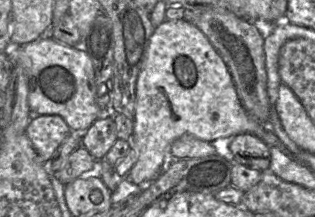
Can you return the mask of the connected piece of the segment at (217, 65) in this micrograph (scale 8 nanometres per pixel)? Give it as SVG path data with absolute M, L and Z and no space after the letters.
M166 19L154 29L145 62L137 77L135 94L133 132L126 141L136 150L137 161L124 179L136 185L155 179L172 143L188 134L209 143L220 138L250 134L292 158L268 121L262 124L247 114L223 60L207 37L185 19Z

